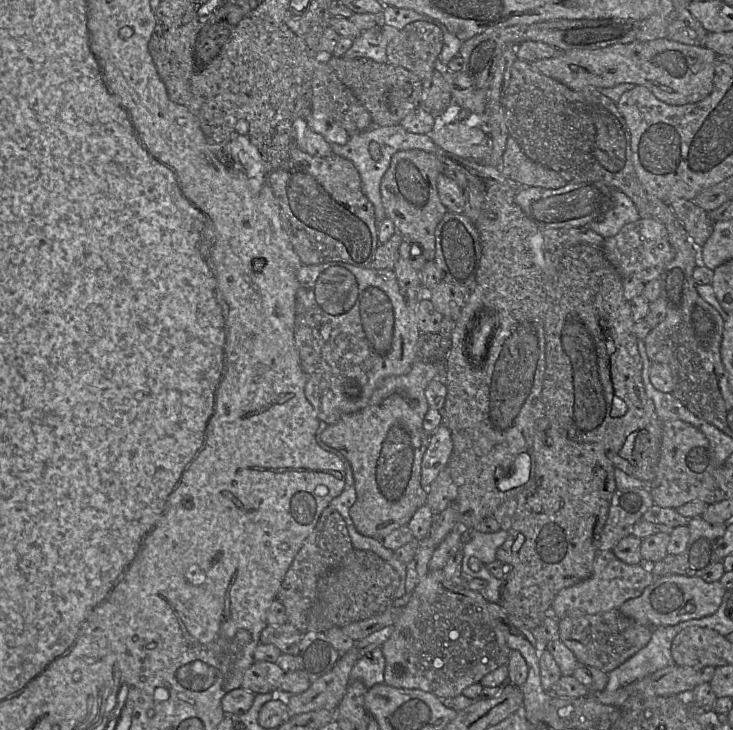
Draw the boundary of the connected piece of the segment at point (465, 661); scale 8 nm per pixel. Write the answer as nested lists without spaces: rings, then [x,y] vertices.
[[[442,569],[429,570],[402,608],[393,625],[393,633],[381,646],[385,658],[384,683],[395,688],[419,689],[443,700],[460,695],[465,688],[479,683],[488,673],[507,666],[511,650],[492,622],[487,605],[481,592],[470,590],[464,583],[452,582]]]

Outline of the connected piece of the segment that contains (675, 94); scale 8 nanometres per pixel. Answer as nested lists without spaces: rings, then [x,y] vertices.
[[[660,38],[593,50],[564,51],[561,56],[542,59],[532,65],[541,74],[573,90],[611,88],[622,83],[633,83],[645,86],[660,101],[670,105],[684,105],[703,100],[711,93],[716,57],[717,54],[705,46]]]

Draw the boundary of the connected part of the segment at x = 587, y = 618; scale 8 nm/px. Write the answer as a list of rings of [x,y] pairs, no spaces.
[[[619,610],[558,619],[559,640],[575,655],[579,664],[606,674],[644,648],[651,640],[652,629],[625,617]]]

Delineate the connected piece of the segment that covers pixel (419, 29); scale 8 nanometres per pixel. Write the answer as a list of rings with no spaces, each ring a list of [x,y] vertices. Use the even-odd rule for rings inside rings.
[[[429,21],[411,22],[389,42],[387,62],[416,74],[421,80],[438,67],[443,46],[440,27]]]

